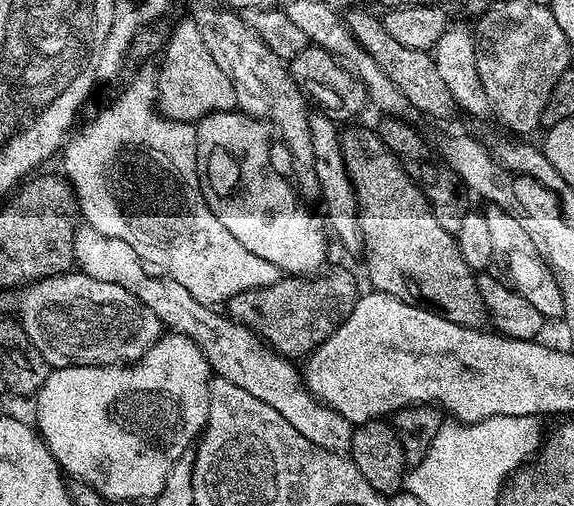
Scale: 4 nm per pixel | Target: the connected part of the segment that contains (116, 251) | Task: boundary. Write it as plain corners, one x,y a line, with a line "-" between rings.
81,226
73,234
73,258
76,267
91,278
99,278
99,282
115,282
115,286
123,286
147,310
151,310
161,319
162,325
170,333
191,338
209,363
209,371
213,376
227,378
227,382
235,382
235,386
247,390
247,394
255,394
267,406
279,410
307,442
315,442
315,446
326,448
332,452
348,453
355,428
347,418
333,412
320,404
305,387
302,373
292,359
281,356
270,348
261,337
250,328
236,324
224,311
199,302
199,298
191,298
184,286
179,286
175,278
166,276
153,264
146,264
127,242
119,238
111,238
107,234
99,234
99,230

